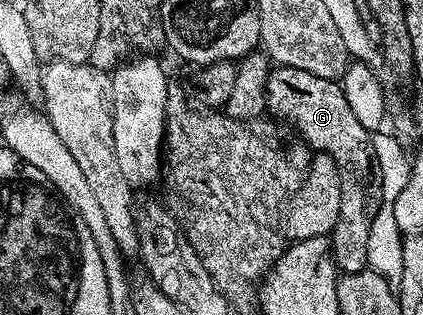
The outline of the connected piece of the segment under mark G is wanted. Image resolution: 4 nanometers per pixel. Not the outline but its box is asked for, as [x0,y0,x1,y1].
[266,66,382,275]

